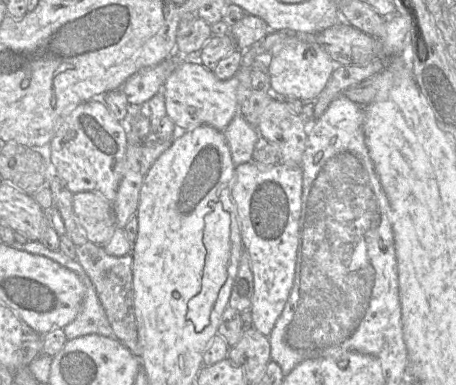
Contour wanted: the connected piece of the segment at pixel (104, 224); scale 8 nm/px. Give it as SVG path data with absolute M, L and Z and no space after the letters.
M95 192L74 194L73 210L89 241L104 245L112 238L116 229L112 205L101 195Z

